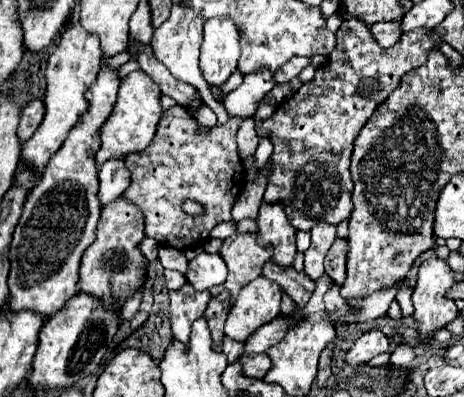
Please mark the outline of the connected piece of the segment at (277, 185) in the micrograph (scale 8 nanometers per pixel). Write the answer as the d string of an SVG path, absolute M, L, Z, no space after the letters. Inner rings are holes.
M345 20L335 36L337 44L329 54L327 62L317 68L313 80L305 82L287 102L281 102L271 114L271 118L255 126L257 136L267 138L273 144L273 154L269 160L271 168L263 200L269 204L283 204L291 226L303 232L309 232L315 226L315 220L323 220L337 226L343 220L351 218L353 180L349 176L349 158L353 152L353 142L363 124L369 120L371 112L375 112L375 108L379 106L379 102L383 102L399 86L403 74L423 64L423 60L427 60L427 52L439 46L443 32L431 34L423 32L423 28L417 28L405 32L399 44L387 50L379 48L375 40L371 40L371 32L367 32L367 24L363 24L361 20Z

